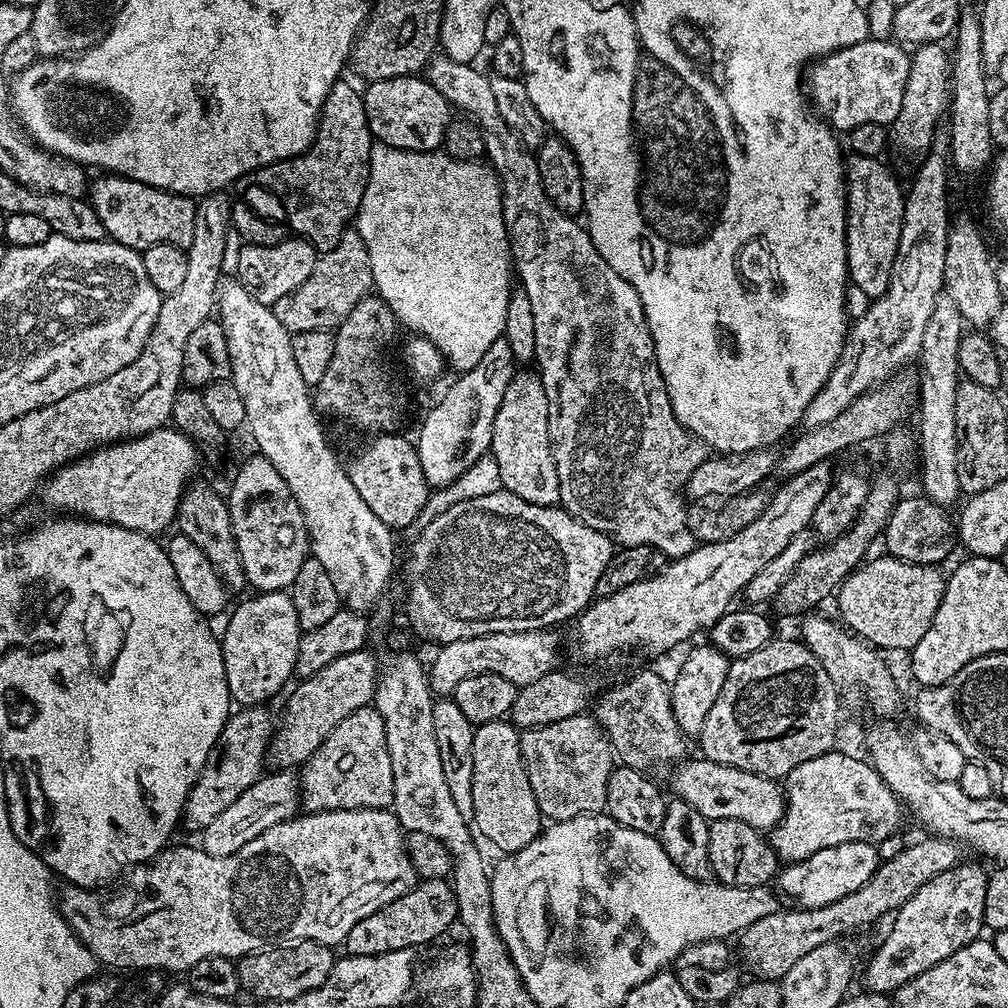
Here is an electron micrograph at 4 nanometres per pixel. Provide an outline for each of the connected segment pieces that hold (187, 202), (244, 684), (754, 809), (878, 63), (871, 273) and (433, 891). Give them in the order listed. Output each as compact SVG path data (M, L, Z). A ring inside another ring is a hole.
M104 174L101 177L97 184L95 181L91 185L90 203L102 222L105 233L116 243L137 250L143 250L155 244L169 244L186 250L194 242L194 214L196 213L197 201L193 197L167 192L125 176Z
M287 591L261 592L242 601L233 610L222 635L229 697L240 706L264 706L271 696L283 693L296 671L301 635L298 610L294 610Z
M703 758L685 759L675 765L671 772L671 795L675 799L690 802L690 806L694 806L694 810L698 810L698 814L710 822L722 818L738 818L755 828L771 830L784 817L784 789L773 777L759 776Z
M869 38L849 48L837 48L807 69L807 99L819 119L844 134L866 122L891 126L902 110L911 61L911 55L892 40Z
M849 155L844 179L848 197L848 274L851 283L868 298L886 294L892 281L892 271L902 238L904 225L905 189L900 189L896 176L884 165L883 159L874 156Z
M424 878L409 892L394 898L394 902L362 918L362 922L354 922L342 948L349 956L377 956L390 950L412 948L416 944L428 944L438 939L457 920L456 895L451 883L444 878Z

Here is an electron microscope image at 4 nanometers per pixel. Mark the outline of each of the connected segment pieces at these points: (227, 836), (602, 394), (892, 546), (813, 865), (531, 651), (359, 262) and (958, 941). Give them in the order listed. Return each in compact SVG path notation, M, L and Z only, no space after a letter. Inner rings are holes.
M272 770L261 775L259 780L254 782L242 794L238 794L235 802L226 806L210 826L206 826L202 833L202 847L206 854L211 856L225 856L234 854L234 850L242 850L246 842L258 838L270 826L289 819L298 808L298 780L291 771Z
M437 54L428 61L426 69L426 79L442 98L446 98L453 109L461 108L465 117L471 118L480 125L480 133L484 135L484 156L487 163L495 170L500 178L500 189L504 197L502 206L504 207L504 221L508 231L508 243L512 245L512 258L514 261L514 272L518 277L519 287L523 288L526 298L530 298L530 310L534 314L534 346L536 347L535 367L538 369L538 375L542 386L546 390L546 402L548 403L548 433L552 443L552 457L558 470L558 482L560 483L560 504L564 511L569 512L574 518L578 518L586 526L598 530L604 536L614 541L617 545L624 548L633 548L634 546L650 546L663 552L665 557L675 558L690 554L692 549L697 547L698 542L694 534L690 534L688 525L688 510L686 507L686 485L694 470L702 466L702 462L709 459L709 449L702 443L697 436L686 431L678 422L678 418L672 409L670 394L662 374L658 370L656 361L656 347L650 334L650 326L646 322L646 314L642 310L642 302L626 282L614 271L598 254L594 242L590 238L587 227L583 223L577 222L573 217L565 216L546 198L546 190L542 186L542 178L538 174L538 162L535 155L529 149L524 147L524 143L518 138L516 132L506 126L506 121L502 118L502 113L498 110L498 105L494 99L494 93L490 90L490 76L487 71L479 72L476 66L472 64L459 64L443 54Z
M923 494L905 495L896 504L890 514L888 527L882 533L882 544L885 544L887 555L905 560L911 564L943 565L943 560L957 547L957 525L948 517L949 509L943 504L935 504Z
M846 842L842 846L830 846L826 850L818 850L818 854L810 854L797 864L787 865L779 873L779 891L789 896L789 901L802 908L817 908L830 902L838 902L838 898L846 898L846 894L854 894L858 886L866 886L876 873L876 867L882 863L877 845L866 842Z
M553 631L495 632L478 638L459 639L441 645L428 668L429 688L438 698L449 697L458 683L474 674L492 672L514 682L518 688L529 685L535 679L555 669L558 654L558 638Z
M350 226L342 238L338 238L338 246L334 246L334 250L317 255L314 270L310 270L310 278L306 278L298 290L286 294L286 298L278 298L271 309L278 322L282 322L282 326L286 326L290 333L335 330L343 320L347 320L350 310L354 310L354 306L358 306L358 302L362 302L373 288L366 242L362 242L355 227Z
M957 862L950 870L938 874L938 878L926 882L922 890L896 909L892 929L885 934L864 972L863 987L867 991L891 994L981 935L988 872L976 864L964 863Z

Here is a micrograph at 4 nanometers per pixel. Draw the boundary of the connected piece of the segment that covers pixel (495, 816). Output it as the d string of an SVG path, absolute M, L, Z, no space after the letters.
M507 719L495 720L494 722L486 722L485 724L475 725L474 750L472 753L474 754L474 810L472 811L471 823L474 825L475 831L479 833L481 837L484 835L494 847L501 848L501 853L511 854L513 852L517 852L518 850L522 850L530 842L534 842L534 838L536 836L540 835L542 831L542 817L540 815L538 802L534 798L534 790L530 790L530 778L526 774L524 763L522 762L522 754L520 753L520 732L518 731L516 725L509 722Z

